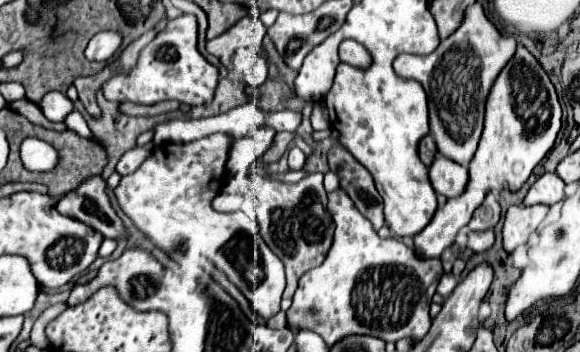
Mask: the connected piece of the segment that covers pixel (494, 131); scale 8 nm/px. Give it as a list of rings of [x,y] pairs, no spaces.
[[[520,46],[514,58],[500,72],[498,80],[486,102],[484,132],[478,150],[468,166],[468,184],[458,198],[450,198],[436,210],[430,224],[414,236],[414,248],[422,258],[440,258],[440,254],[454,244],[454,238],[462,226],[466,226],[474,210],[484,202],[490,190],[518,192],[532,174],[534,166],[550,152],[558,130],[562,126],[562,108],[558,104],[556,90],[538,64],[538,60]]]

